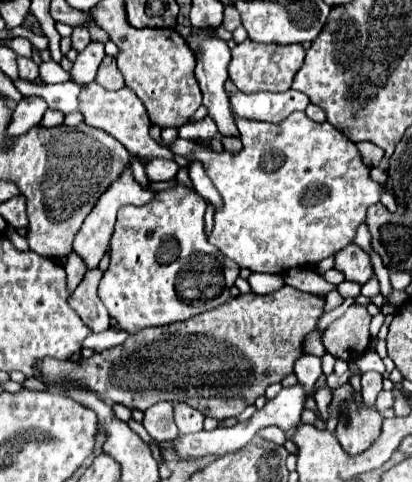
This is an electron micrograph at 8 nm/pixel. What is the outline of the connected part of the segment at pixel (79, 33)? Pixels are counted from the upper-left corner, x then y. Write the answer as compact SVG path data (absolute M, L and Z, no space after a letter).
M74 27L74 33L72 33L72 47L76 51L84 51L84 47L90 43L90 33L86 27Z

